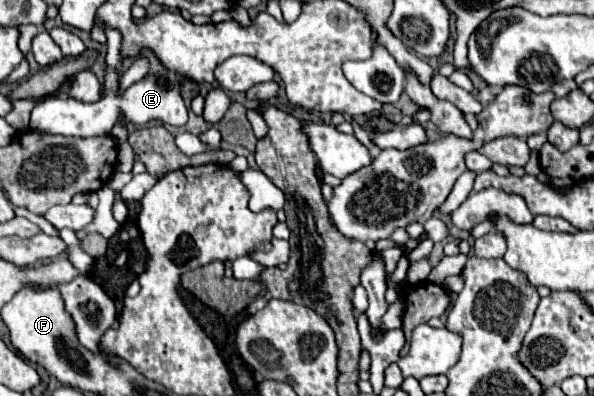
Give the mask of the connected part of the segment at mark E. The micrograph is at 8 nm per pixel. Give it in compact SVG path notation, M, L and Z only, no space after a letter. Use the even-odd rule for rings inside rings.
M105 28L107 36L107 58L105 58L105 82L101 98L93 104L85 104L81 100L75 100L71 96L47 96L37 100L33 112L31 112L31 128L41 134L63 134L63 136L107 136L111 130L123 122L123 124L147 124L153 120L161 120L165 124L183 126L187 122L187 108L181 98L181 84L169 82L157 74L147 74L127 90L119 94L119 82L121 82L121 42L123 36L119 36L119 30Z

